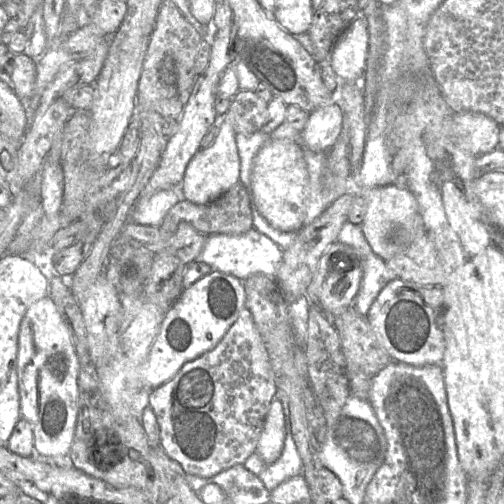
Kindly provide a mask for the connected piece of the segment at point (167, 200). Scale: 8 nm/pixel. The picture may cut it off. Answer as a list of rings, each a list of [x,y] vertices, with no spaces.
[[[181,184],[179,187],[160,191],[149,199],[136,202],[129,221],[160,227],[168,211],[181,200],[183,200]]]

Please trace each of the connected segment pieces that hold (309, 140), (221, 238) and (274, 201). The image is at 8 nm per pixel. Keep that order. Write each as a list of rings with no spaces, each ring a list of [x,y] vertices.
[[[330,103],[309,113],[306,126],[301,131],[304,144],[312,151],[327,153],[334,146],[343,127],[343,112],[338,103]]]
[[[252,228],[239,235],[214,234],[207,236],[205,245],[194,262],[204,262],[210,265],[212,270],[227,273],[240,280],[245,280],[255,274],[275,277],[282,258],[282,249],[268,237],[259,233],[255,228]]]
[[[269,139],[254,159],[251,186],[257,209],[270,226],[282,232],[298,232],[303,227],[308,170],[297,142],[292,139]]]

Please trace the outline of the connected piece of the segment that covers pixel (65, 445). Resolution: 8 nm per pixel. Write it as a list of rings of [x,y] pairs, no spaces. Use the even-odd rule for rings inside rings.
[[[49,295],[43,297],[37,302],[33,303],[26,311],[24,317],[21,320],[18,334],[18,345],[17,345],[17,382],[18,382],[18,392],[19,392],[19,408],[21,417],[27,420],[33,431],[33,447],[34,455],[40,458],[51,458],[51,457],[66,457],[69,454],[69,450],[73,441],[78,407],[79,407],[79,385],[78,385],[78,373],[80,368],[80,362],[77,354],[74,350],[70,333],[67,326],[65,325],[59,310],[52,301]]]

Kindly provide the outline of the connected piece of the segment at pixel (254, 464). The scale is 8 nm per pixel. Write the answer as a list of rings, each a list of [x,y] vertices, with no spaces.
[[[280,401],[285,416],[285,441],[280,457],[268,464],[255,451],[243,463],[244,468],[256,475],[269,492],[284,481],[302,475],[303,470],[303,463],[291,432],[289,404],[288,408],[284,408],[283,401]]]

